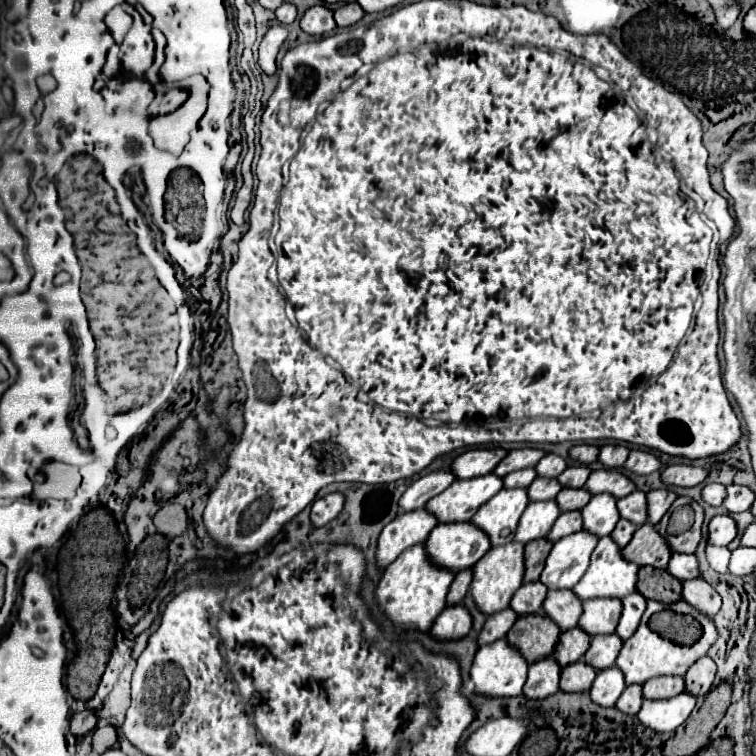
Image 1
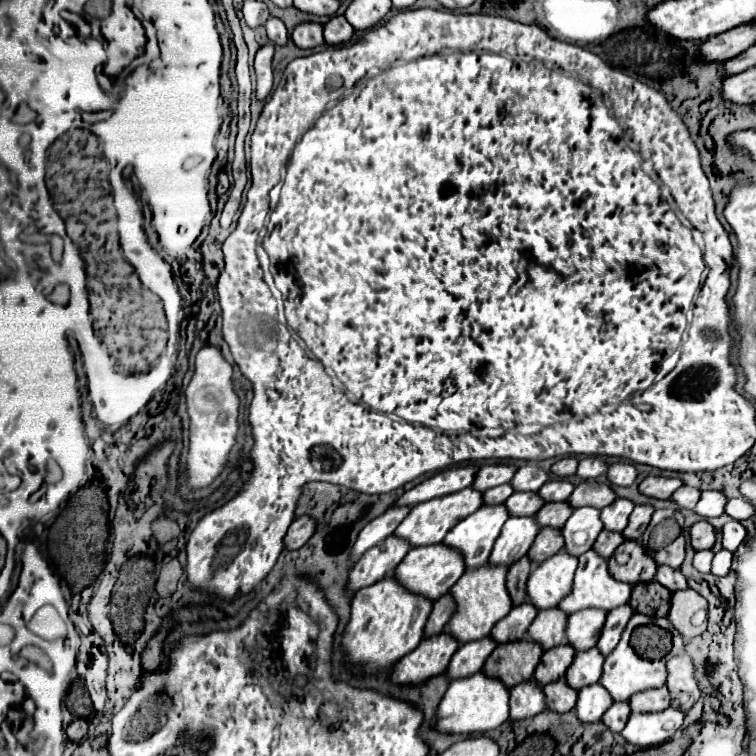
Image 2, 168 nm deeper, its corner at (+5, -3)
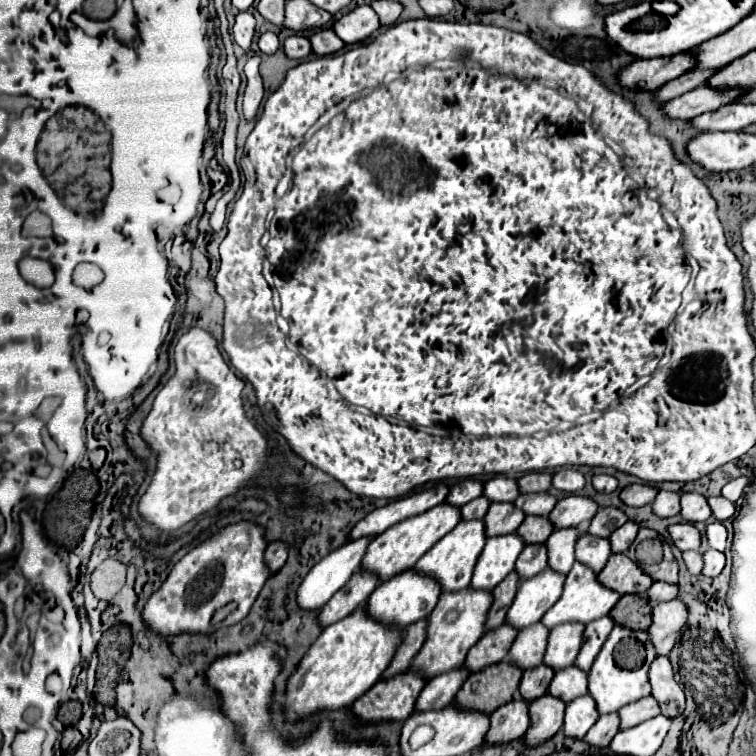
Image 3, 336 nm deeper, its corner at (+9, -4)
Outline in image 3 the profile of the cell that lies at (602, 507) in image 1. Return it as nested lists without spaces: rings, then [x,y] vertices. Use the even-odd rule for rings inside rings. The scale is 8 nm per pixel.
[[[568,527],[568,529],[558,529],[554,531],[548,541],[548,565],[558,571],[558,573],[568,573],[574,565],[574,547],[576,541],[584,535],[584,531],[580,531],[578,527]]]

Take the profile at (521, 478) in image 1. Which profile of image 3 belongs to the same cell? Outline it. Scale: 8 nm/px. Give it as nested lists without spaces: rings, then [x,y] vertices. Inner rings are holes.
[[[480,495],[462,507],[462,519],[482,519],[490,507],[490,499]]]

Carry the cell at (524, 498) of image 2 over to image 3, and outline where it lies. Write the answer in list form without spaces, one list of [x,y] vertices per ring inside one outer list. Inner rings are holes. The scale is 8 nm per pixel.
[[[492,503],[484,523],[488,529],[488,537],[496,535],[496,533],[512,533],[520,527],[520,523],[524,521],[524,511],[518,509],[514,503]]]

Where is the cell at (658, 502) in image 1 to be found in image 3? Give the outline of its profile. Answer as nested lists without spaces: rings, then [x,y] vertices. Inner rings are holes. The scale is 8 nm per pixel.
[[[634,521],[624,523],[620,529],[616,529],[610,537],[610,545],[612,545],[612,553],[626,553],[628,547],[634,543],[636,533],[638,533],[640,525]]]

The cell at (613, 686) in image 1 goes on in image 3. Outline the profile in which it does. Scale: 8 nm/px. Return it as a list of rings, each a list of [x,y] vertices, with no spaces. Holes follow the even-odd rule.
[[[590,695],[576,697],[574,701],[566,703],[566,717],[564,717],[564,735],[568,737],[584,737],[588,729],[598,719],[596,703]]]

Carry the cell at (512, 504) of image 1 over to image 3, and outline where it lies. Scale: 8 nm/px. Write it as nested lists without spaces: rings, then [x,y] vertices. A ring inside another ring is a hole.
[[[482,519],[460,521],[448,535],[444,535],[416,565],[414,569],[422,575],[432,575],[442,585],[442,591],[458,591],[470,585],[474,565],[486,543],[486,525]]]

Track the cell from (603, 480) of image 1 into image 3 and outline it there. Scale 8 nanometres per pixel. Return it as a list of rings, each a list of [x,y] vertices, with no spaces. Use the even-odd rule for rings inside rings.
[[[572,493],[556,503],[556,507],[548,515],[548,519],[554,523],[556,529],[576,527],[580,523],[590,521],[596,515],[596,511],[598,511],[598,503],[592,497]]]

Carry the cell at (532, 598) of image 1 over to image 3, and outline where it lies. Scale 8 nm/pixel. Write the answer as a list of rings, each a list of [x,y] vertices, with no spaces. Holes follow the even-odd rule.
[[[502,623],[500,627],[484,633],[484,637],[468,651],[468,669],[472,669],[472,673],[488,667],[490,663],[498,663],[506,657],[506,653],[510,651],[514,639],[518,635],[518,629]]]

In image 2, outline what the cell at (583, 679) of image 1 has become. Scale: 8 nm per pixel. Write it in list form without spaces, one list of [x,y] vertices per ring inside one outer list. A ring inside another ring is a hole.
[[[556,680],[544,686],[544,696],[546,696],[546,708],[550,712],[570,712],[576,704],[578,692],[572,690],[564,680]]]

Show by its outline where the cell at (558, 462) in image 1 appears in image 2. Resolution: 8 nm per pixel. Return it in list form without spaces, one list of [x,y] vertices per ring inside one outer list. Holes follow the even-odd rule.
[[[526,464],[516,470],[512,478],[514,492],[538,492],[540,486],[548,480],[548,474],[536,464]]]

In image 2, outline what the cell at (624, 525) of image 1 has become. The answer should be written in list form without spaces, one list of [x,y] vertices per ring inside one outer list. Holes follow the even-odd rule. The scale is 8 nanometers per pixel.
[[[602,530],[600,532],[600,536],[596,538],[596,544],[592,546],[600,556],[606,556],[606,558],[610,558],[612,554],[614,554],[614,550],[620,546],[624,542],[624,538],[622,538],[622,534],[618,534],[618,532],[608,532],[608,530]]]

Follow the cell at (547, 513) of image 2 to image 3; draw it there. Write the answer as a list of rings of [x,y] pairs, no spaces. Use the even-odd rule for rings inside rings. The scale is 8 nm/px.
[[[528,515],[522,525],[518,527],[520,537],[524,537],[526,543],[546,543],[546,539],[552,535],[554,527],[550,525],[548,517],[538,517],[538,515]]]

